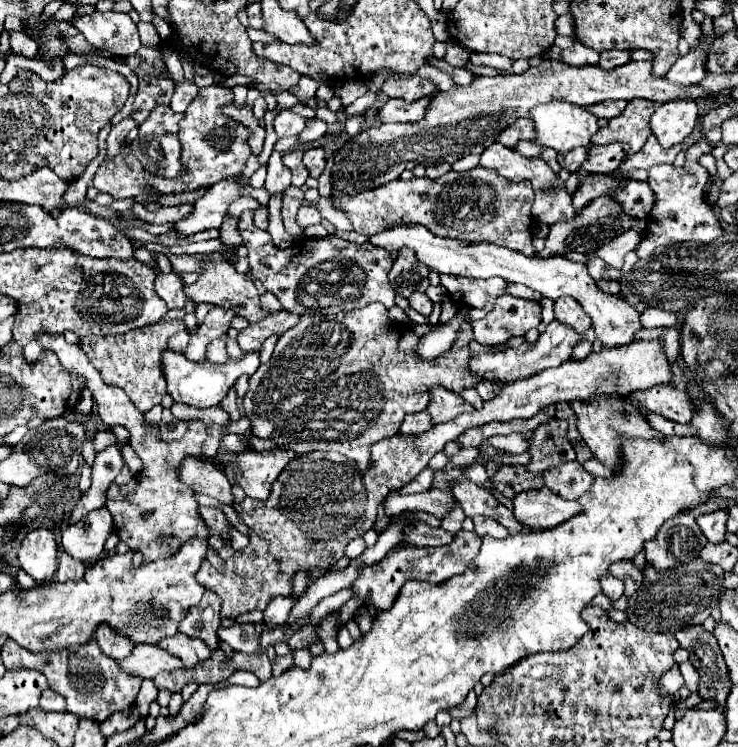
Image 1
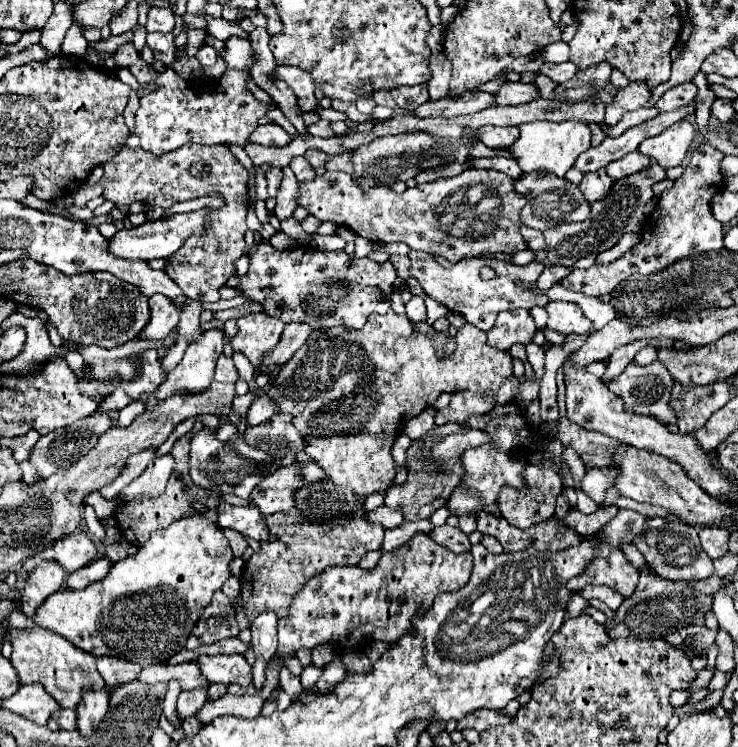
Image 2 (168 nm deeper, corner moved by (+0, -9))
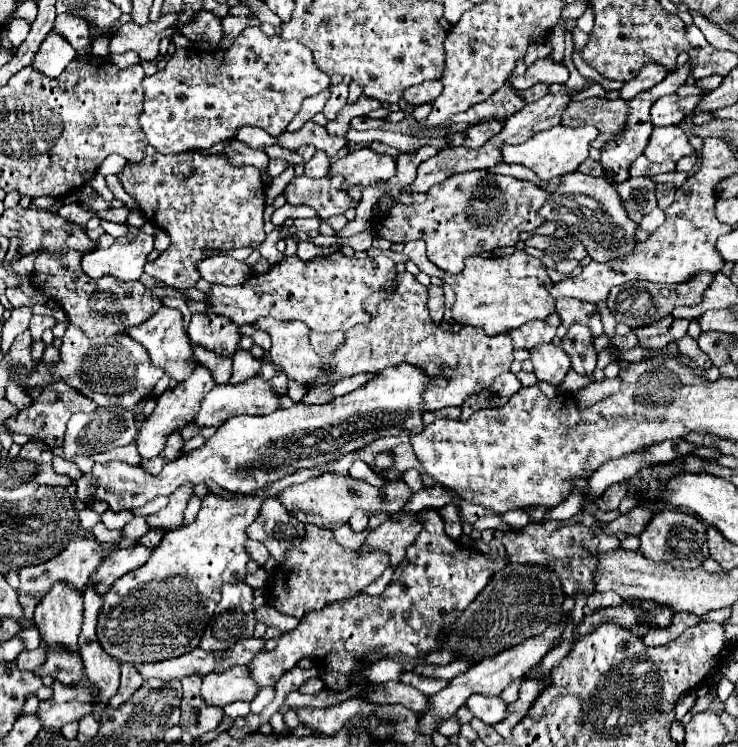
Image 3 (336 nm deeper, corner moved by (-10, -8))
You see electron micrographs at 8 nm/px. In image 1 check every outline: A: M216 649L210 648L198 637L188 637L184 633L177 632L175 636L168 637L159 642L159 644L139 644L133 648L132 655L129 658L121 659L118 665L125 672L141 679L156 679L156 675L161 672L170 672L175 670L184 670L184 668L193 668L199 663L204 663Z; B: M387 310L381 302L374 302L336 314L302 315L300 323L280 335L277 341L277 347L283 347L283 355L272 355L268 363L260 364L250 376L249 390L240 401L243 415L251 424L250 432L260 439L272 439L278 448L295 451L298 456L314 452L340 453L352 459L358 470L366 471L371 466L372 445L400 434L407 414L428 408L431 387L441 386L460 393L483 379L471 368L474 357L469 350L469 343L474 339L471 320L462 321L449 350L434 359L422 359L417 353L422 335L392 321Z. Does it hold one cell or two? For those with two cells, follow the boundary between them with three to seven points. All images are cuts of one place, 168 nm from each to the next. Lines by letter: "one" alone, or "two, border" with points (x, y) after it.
A: two, border (157, 645), (174, 654), (185, 667)
B: one

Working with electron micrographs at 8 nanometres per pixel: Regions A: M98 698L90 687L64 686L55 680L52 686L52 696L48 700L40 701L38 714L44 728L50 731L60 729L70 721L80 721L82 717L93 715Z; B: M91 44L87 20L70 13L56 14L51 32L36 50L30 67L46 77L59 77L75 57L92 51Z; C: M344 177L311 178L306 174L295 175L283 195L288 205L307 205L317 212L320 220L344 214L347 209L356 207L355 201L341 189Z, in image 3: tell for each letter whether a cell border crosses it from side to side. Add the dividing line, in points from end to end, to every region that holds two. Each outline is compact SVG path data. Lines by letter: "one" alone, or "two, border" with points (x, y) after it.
A: one
B: two, border (51, 32), (57, 31), (78, 54)
C: one

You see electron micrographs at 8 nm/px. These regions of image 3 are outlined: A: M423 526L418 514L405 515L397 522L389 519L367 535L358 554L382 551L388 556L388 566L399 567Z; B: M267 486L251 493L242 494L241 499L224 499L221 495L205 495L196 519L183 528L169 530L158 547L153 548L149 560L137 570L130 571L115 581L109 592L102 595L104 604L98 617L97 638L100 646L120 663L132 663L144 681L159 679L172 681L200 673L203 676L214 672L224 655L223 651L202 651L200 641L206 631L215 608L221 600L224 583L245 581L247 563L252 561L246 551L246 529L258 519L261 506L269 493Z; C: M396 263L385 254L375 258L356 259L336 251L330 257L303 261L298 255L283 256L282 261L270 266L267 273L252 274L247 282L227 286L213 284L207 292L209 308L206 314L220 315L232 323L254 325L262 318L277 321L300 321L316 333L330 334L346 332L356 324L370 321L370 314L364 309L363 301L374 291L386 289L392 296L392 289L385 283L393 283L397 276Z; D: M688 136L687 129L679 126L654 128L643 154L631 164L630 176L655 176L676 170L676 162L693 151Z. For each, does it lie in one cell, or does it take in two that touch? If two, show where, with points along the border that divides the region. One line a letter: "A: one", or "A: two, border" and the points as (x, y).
A: one
B: two, border (198, 647), (196, 646), (185, 654), (173, 658), (134, 664)
C: one
D: two, border (642, 154), (653, 162), (667, 160), (675, 162)

